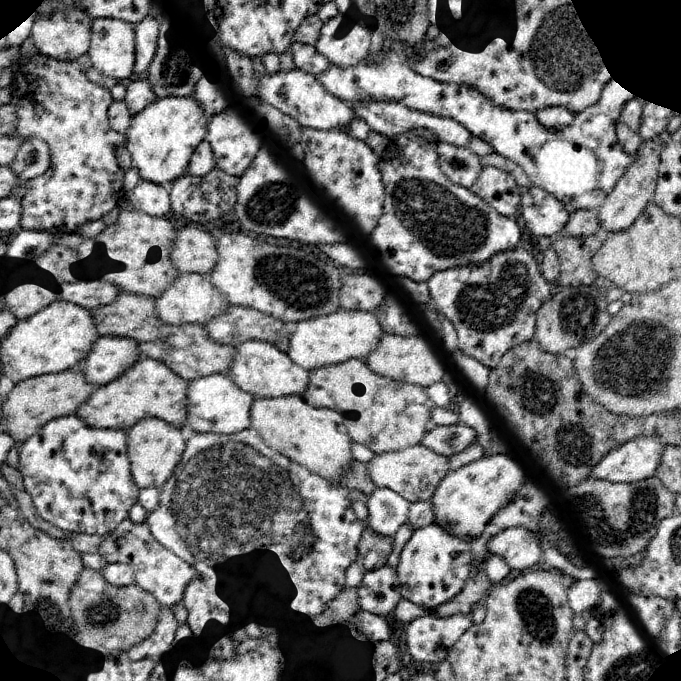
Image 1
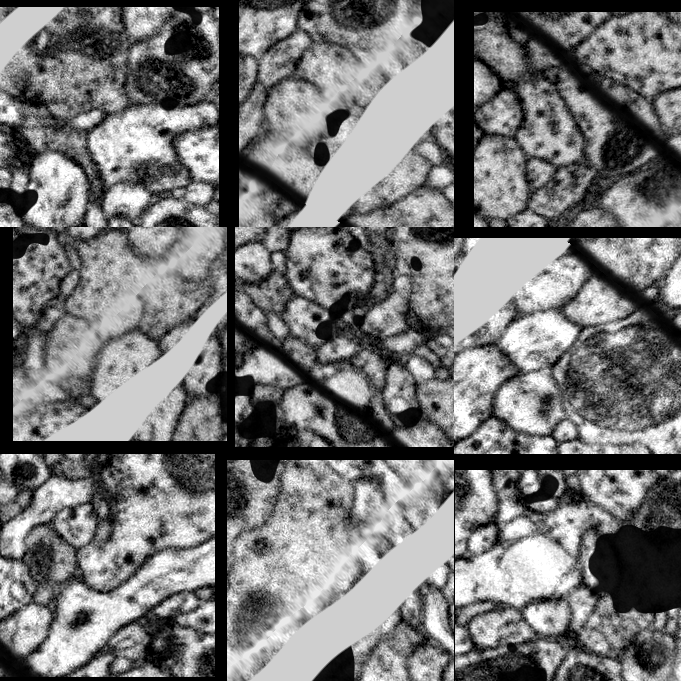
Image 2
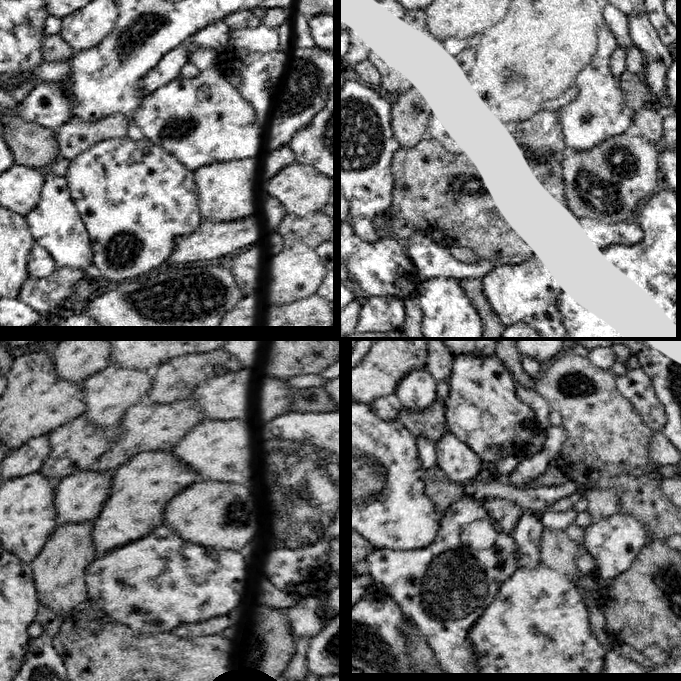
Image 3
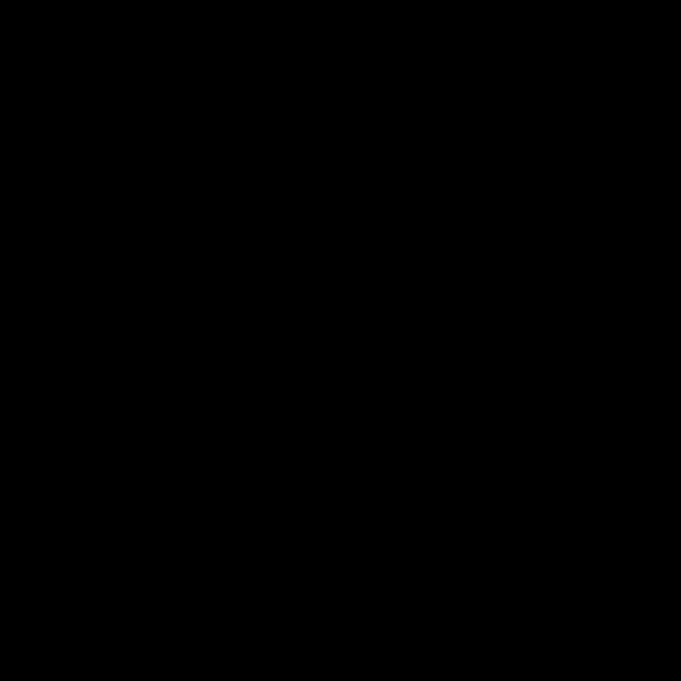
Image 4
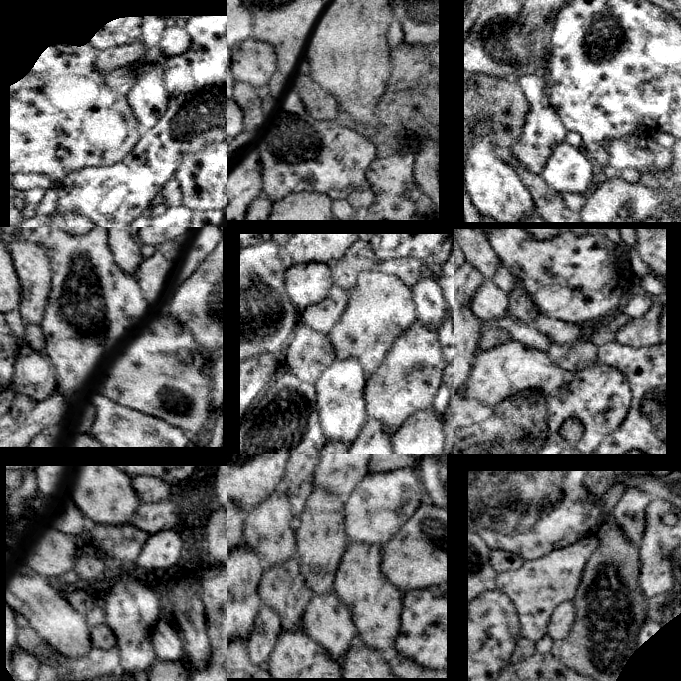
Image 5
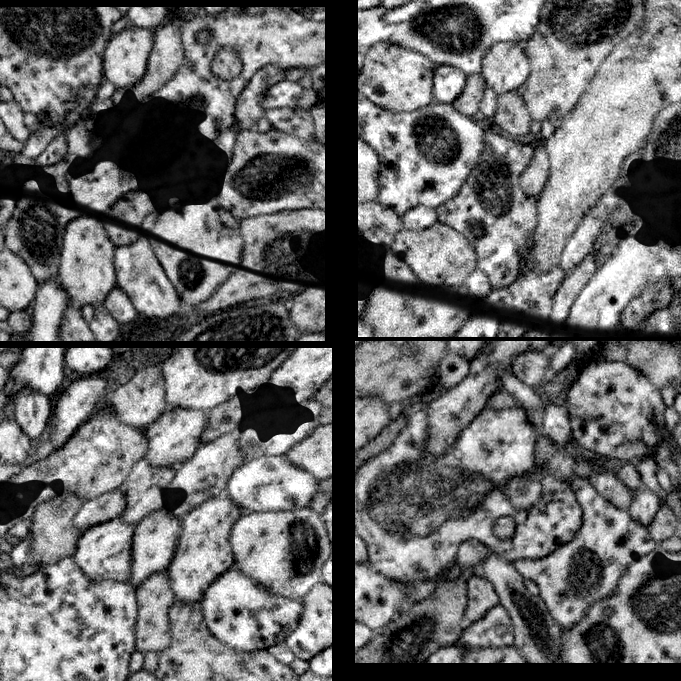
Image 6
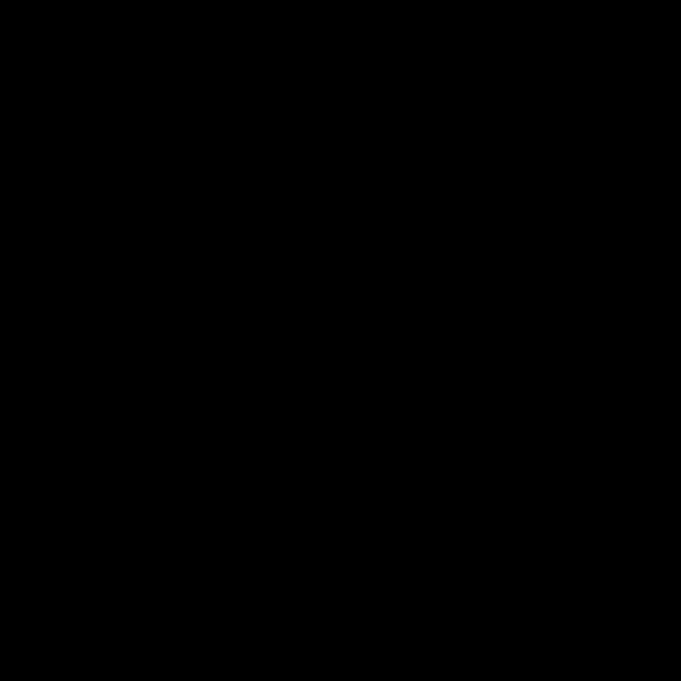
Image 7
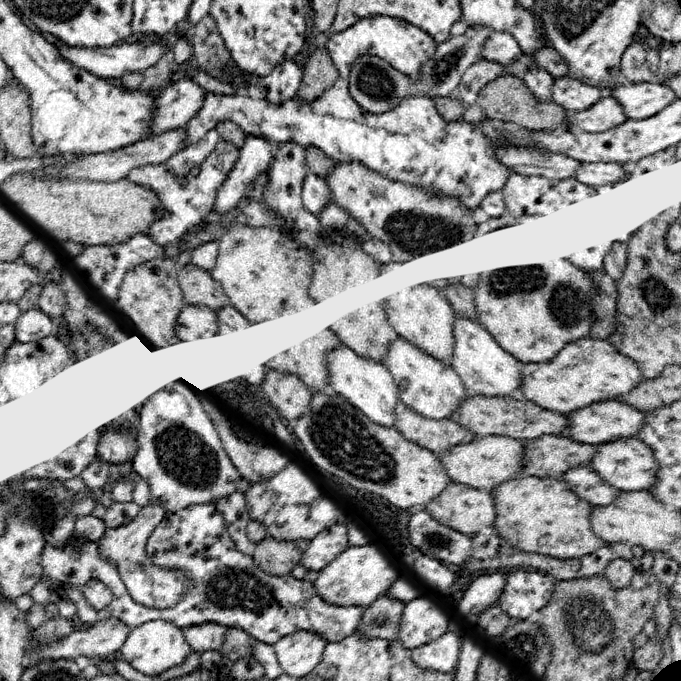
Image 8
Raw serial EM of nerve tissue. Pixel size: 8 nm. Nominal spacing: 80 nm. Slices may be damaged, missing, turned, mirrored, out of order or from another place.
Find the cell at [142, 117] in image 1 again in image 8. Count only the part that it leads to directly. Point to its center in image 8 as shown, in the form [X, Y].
[360, 573]

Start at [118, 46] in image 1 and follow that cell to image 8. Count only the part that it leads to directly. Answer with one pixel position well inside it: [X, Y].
[427, 616]

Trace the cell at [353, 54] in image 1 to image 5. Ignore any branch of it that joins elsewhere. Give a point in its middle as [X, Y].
[35, 269]

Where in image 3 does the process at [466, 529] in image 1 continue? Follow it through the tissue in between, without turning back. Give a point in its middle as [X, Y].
[453, 331]

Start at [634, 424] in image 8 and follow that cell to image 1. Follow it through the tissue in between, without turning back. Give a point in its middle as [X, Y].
[111, 358]

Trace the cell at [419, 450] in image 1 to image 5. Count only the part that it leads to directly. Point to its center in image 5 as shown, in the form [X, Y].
[460, 328]

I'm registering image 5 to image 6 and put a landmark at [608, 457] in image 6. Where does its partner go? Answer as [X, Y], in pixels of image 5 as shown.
[607, 311]

